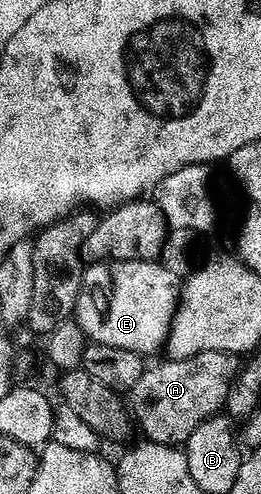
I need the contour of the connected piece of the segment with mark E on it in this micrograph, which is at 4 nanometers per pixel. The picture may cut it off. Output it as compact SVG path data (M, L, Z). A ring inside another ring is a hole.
M161 260L95 261L83 268L72 317L81 327L82 334L93 344L124 347L124 351L149 355L157 349L159 352L165 346L166 336L170 334L170 324L174 313L178 310L179 292L179 274L165 269Z

